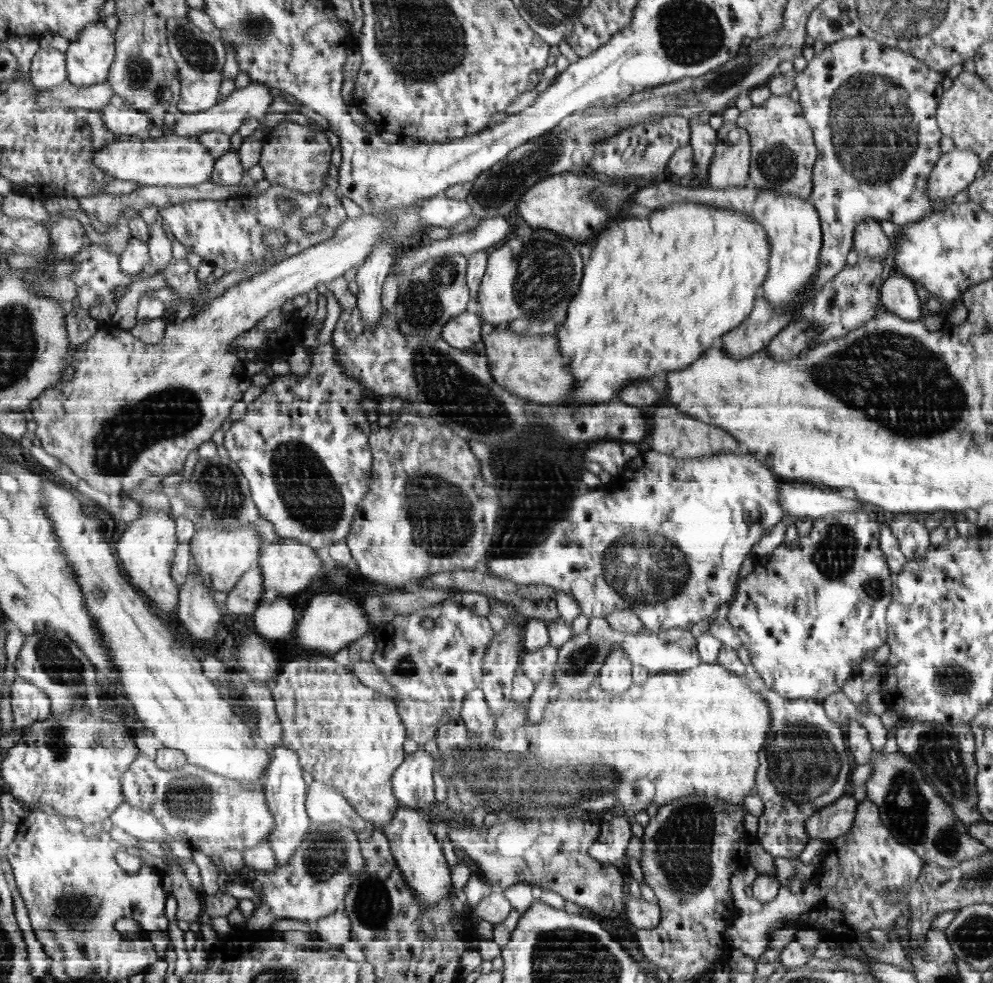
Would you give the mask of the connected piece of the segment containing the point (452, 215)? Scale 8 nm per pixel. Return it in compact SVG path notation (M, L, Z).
M445 192L433 200L421 202L421 224L435 228L453 228L459 220L473 214L469 202L449 198Z

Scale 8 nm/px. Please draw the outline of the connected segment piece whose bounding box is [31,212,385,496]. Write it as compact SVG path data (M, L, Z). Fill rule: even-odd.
M363 212L361 218L349 218L333 240L317 244L315 248L309 248L297 256L289 254L287 260L273 266L273 270L267 270L241 286L233 286L229 292L225 292L225 296L211 302L211 306L197 318L183 322L171 320L161 344L143 344L131 336L129 330L97 332L85 346L79 348L75 358L77 380L49 388L31 406L37 422L35 436L41 440L43 450L57 456L93 490L101 490L109 496L131 492L139 480L151 476L167 478L171 474L179 474L189 454L205 442L211 442L217 430L225 430L233 406L245 400L245 392L241 392L239 384L243 380L251 380L247 376L249 372L245 370L247 362L235 356L233 350L229 350L229 344L261 326L261 322L287 300L315 290L315 284L331 284L347 270L359 270L373 254L375 244L381 242L383 230L385 220L379 216Z

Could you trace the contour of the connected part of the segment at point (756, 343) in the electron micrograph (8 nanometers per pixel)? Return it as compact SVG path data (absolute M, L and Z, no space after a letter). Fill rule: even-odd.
M855 36L839 40L837 44L827 44L823 52L809 60L809 64L791 78L795 82L795 90L799 92L799 104L805 108L805 116L809 116L809 124L813 124L813 136L817 136L817 148L821 148L821 160L813 166L813 192L809 202L817 208L821 218L823 246L819 252L819 262L815 274L803 292L797 294L797 302L781 304L781 308L773 308L765 298L759 298L753 306L749 318L733 328L721 340L721 348L729 352L733 358L749 358L755 352L767 348L773 338L785 330L795 318L807 314L813 298L821 292L829 280L833 280L839 272L845 270L847 252L853 250L853 234L855 226L865 218L889 220L895 226L907 226L919 222L923 216L937 210L937 206L927 198L927 180L935 168L935 162L945 156L941 152L941 140L945 134L941 132L941 124L937 120L937 106L943 96L943 76L935 70L929 70L923 62L917 62L913 56L899 52L897 48L887 48L881 42L873 42L871 38Z

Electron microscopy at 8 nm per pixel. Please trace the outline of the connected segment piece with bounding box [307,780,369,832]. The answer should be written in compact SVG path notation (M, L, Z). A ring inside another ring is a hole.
M313 780L309 786L309 798L307 798L307 812L315 826L319 824L331 824L339 822L341 826L355 828L357 832L365 832L369 822L357 814L357 810L351 806L351 802L339 794L333 786L325 786L321 780Z

